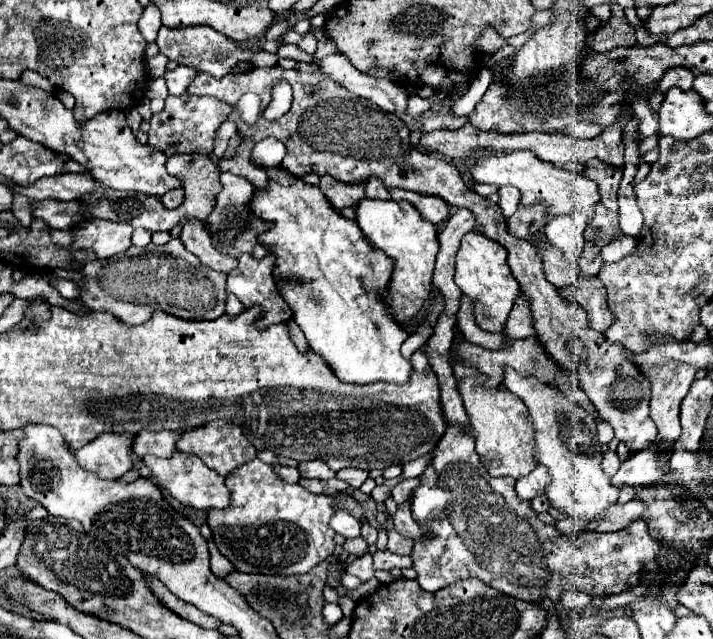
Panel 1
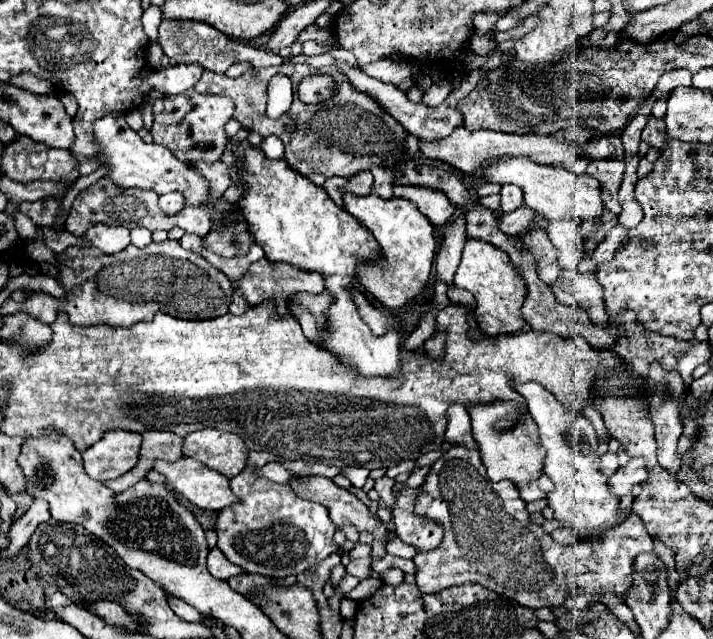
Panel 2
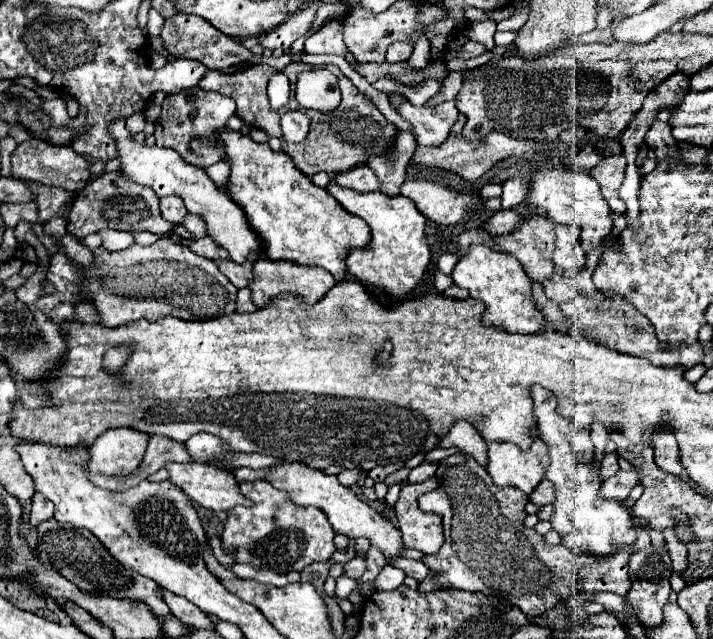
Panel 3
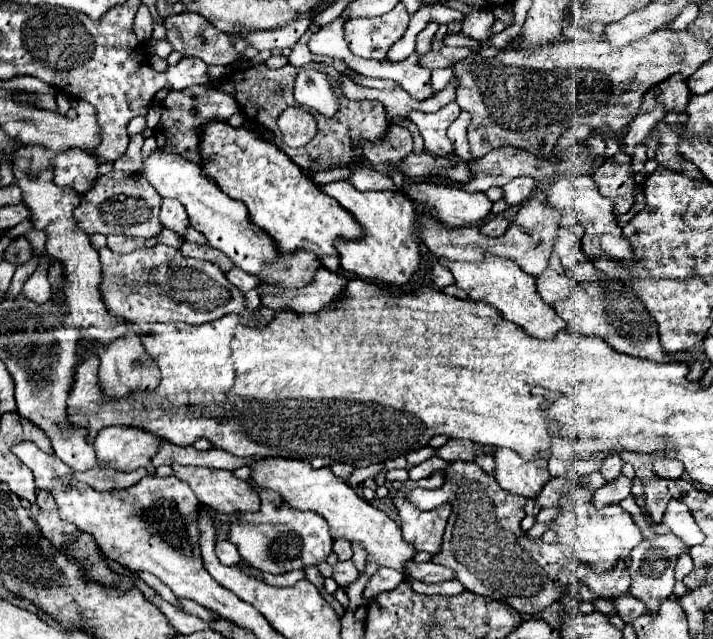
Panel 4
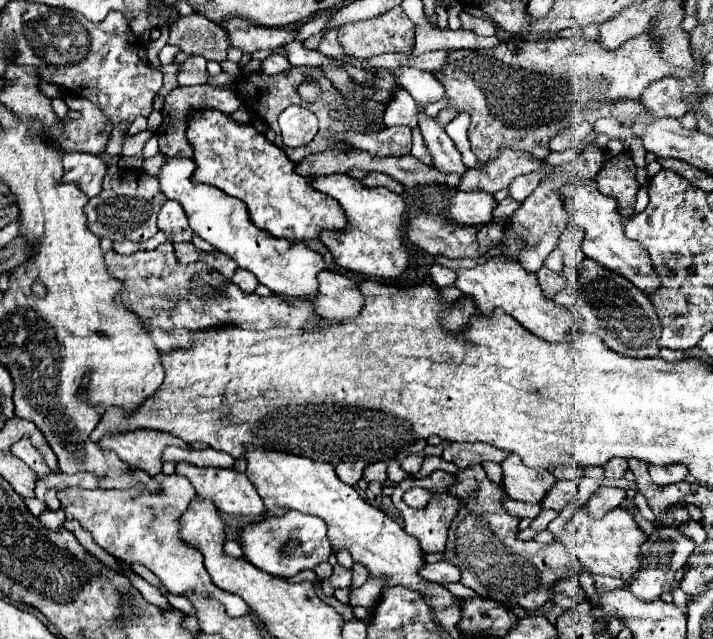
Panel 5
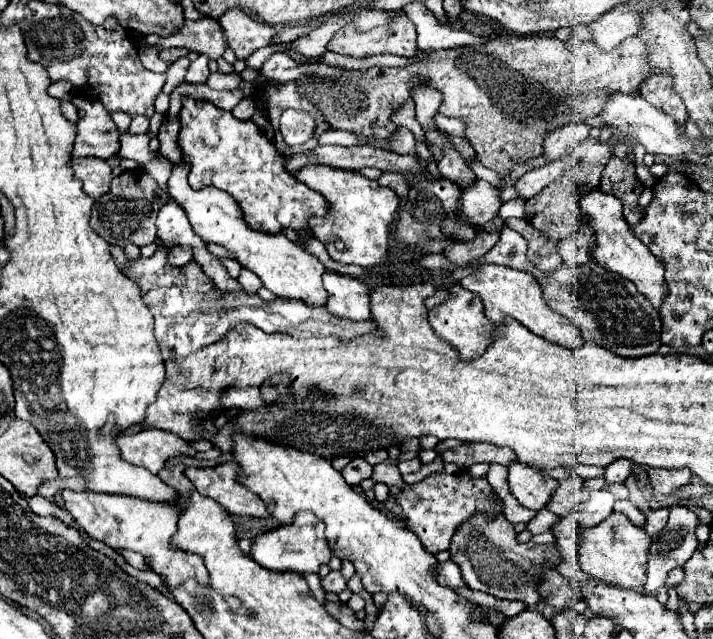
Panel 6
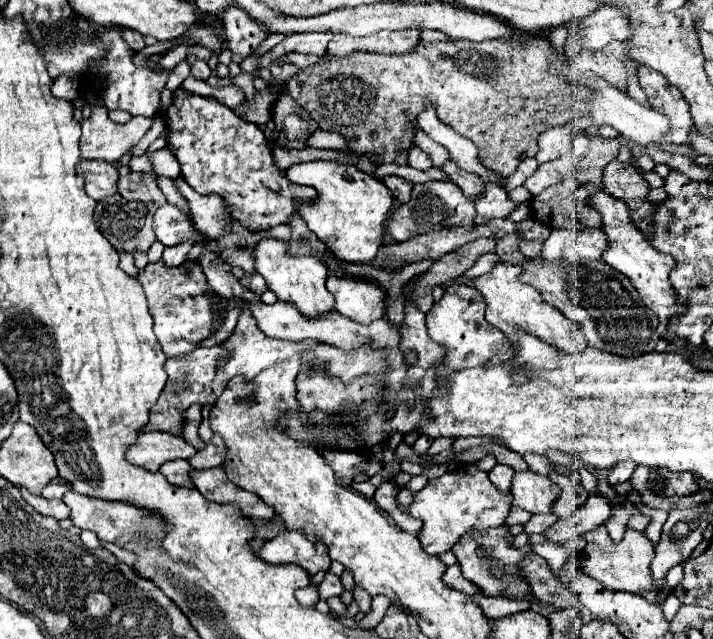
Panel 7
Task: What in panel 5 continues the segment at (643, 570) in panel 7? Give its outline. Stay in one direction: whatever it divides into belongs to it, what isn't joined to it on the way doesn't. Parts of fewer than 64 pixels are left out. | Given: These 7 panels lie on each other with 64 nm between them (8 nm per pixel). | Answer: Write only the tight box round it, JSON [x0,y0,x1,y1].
[558,506,648,582]

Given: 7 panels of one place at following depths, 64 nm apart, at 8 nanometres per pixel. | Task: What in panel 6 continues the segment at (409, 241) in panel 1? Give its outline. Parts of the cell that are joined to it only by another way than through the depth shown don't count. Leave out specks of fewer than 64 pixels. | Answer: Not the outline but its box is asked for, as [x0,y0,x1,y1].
[296,166,400,270]

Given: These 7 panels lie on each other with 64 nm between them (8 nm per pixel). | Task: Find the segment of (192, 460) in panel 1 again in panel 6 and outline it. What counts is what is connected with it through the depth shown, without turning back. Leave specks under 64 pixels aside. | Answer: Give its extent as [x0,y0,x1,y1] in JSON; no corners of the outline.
[184,462,268,518]

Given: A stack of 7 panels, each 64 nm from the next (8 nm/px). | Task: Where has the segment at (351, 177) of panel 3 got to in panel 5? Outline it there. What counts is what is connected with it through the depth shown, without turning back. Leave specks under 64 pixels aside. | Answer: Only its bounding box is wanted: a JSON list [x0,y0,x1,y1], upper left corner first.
[360,172,404,194]

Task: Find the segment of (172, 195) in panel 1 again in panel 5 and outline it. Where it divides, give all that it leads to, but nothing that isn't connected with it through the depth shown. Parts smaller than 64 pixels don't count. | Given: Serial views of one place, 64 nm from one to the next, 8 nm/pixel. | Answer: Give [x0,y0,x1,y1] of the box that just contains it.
[158,200,192,242]

